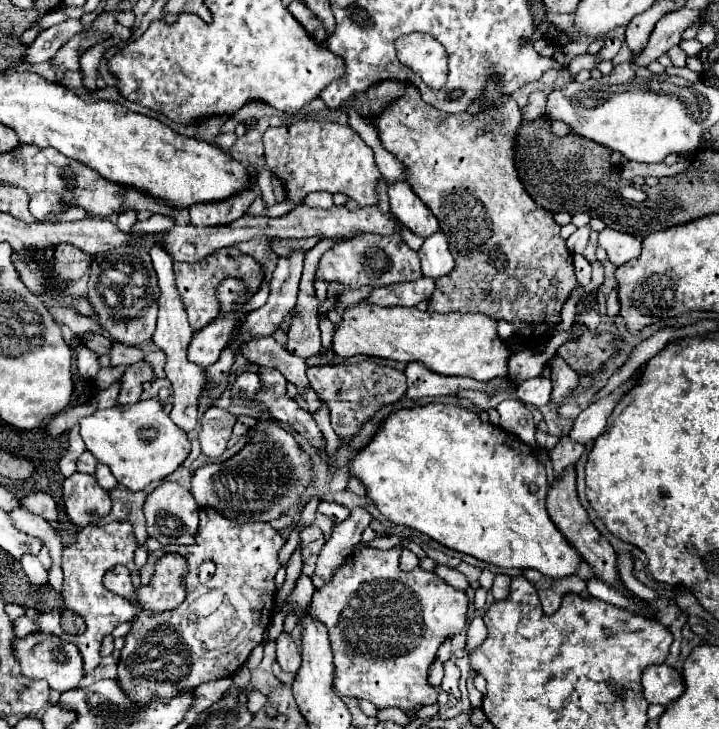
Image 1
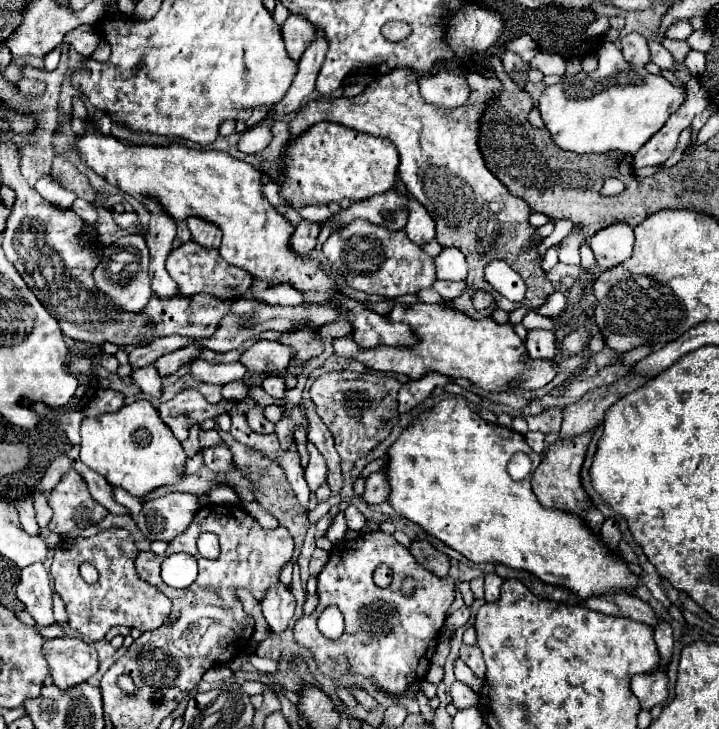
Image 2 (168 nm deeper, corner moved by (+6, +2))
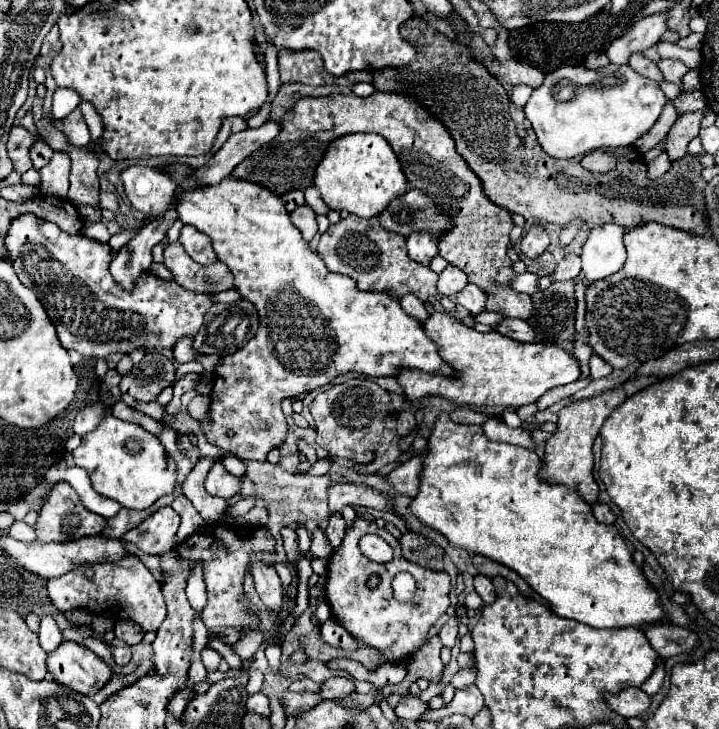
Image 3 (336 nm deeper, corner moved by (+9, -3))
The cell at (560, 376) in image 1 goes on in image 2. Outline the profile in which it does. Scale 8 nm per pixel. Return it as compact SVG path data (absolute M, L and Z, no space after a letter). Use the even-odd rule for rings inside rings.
M530 330L528 332L528 352L530 358L538 360L554 360L556 342L550 330Z

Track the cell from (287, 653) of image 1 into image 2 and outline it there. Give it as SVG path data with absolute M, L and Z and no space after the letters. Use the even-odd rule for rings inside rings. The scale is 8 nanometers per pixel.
M278 582L276 586L272 586L266 592L266 596L262 600L262 610L264 610L266 622L270 624L272 634L282 634L288 628L294 606L296 606L294 596L284 584Z

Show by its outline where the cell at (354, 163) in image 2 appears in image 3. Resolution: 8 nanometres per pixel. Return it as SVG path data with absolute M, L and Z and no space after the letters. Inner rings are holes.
M377 133L345 135L329 143L315 171L313 185L319 189L329 209L347 209L349 213L363 219L381 215L381 211L385 211L393 199L401 197L409 189L397 155L389 147L389 143Z

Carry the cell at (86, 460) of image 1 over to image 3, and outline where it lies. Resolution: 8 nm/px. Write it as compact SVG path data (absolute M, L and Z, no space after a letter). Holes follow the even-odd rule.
M161 507L135 529L127 531L121 539L137 545L141 551L149 555L159 557L161 553L169 553L169 549L175 549L179 545L179 521L179 515L171 507Z

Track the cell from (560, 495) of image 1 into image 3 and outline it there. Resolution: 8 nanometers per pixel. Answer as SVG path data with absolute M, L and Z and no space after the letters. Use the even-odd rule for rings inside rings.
M635 377L635 379L629 379L629 381L625 381L613 389L607 389L599 395L593 395L593 397L581 399L581 401L573 401L567 407L563 407L559 411L559 421L557 421L559 429L547 441L547 447L545 447L541 477L547 479L549 483L563 483L563 485L575 487L589 505L593 501L597 501L599 489L597 489L597 483L593 479L593 453L591 453L593 441L595 441L603 421L611 415L611 411L615 407L619 407L627 397L635 395L637 391L641 391L641 389L645 389L657 381L663 381L663 379L661 377Z

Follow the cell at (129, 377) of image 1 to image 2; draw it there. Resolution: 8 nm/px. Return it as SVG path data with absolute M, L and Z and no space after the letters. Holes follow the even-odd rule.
M100 390L96 398L86 406L86 416L98 416L104 412L118 412L118 408L124 406L124 394L116 390Z

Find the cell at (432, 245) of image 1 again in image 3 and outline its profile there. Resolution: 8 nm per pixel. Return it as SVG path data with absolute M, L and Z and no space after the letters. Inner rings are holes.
M447 265L447 269L439 275L437 287L439 287L439 293L441 295L451 297L451 295L461 293L461 289L464 289L467 284L468 277L463 270L457 269L453 265Z

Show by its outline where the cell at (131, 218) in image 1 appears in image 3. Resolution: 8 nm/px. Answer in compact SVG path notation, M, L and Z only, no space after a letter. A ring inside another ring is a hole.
M101 191L101 193L99 193L99 207L117 213L117 211L119 211L119 205L117 205L115 193L111 193L111 191Z

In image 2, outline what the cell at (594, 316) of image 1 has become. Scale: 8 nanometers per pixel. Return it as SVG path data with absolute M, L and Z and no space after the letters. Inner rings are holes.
M530 311L524 316L522 325L525 327L526 330L552 330L555 327L555 321L552 318L544 317L534 311Z

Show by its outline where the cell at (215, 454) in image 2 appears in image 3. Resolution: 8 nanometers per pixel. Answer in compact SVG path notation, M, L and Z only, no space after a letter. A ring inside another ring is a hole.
M215 461L215 465L211 467L211 471L207 473L207 493L215 495L215 497L223 497L223 499L231 499L239 493L241 487L241 479L231 475L221 461Z

